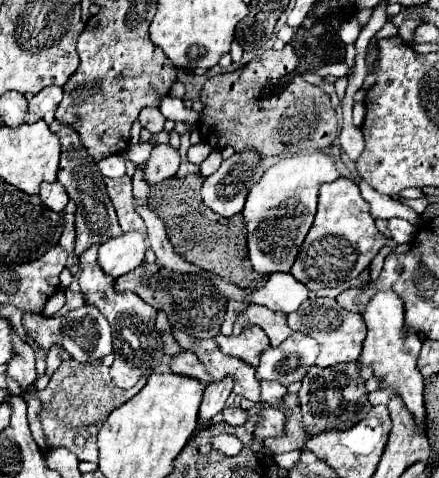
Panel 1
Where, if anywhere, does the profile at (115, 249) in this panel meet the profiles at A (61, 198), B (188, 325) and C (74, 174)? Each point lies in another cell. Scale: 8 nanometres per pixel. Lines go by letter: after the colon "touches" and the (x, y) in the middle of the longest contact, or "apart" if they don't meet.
A: apart
B: touches (137, 266)
C: touches (111, 238)

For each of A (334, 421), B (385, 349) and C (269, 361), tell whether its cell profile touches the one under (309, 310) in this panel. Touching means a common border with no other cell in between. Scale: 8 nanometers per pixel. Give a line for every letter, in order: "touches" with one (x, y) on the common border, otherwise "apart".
A: touches (335, 364)
B: touches (365, 335)
C: touches (313, 338)

